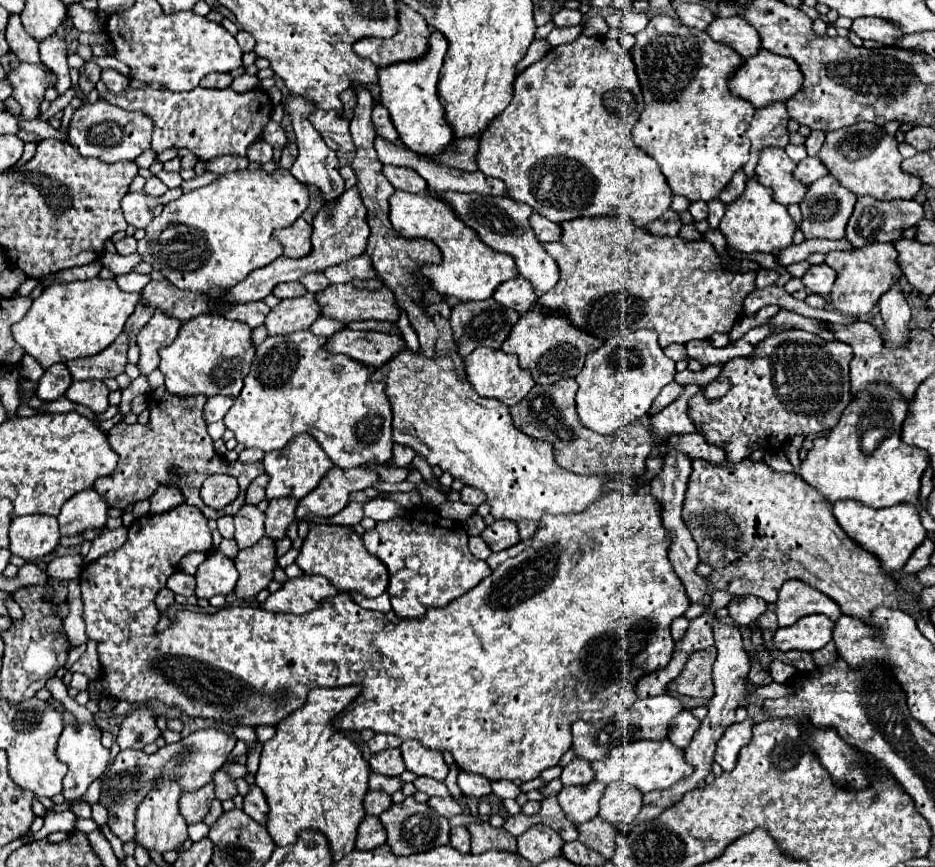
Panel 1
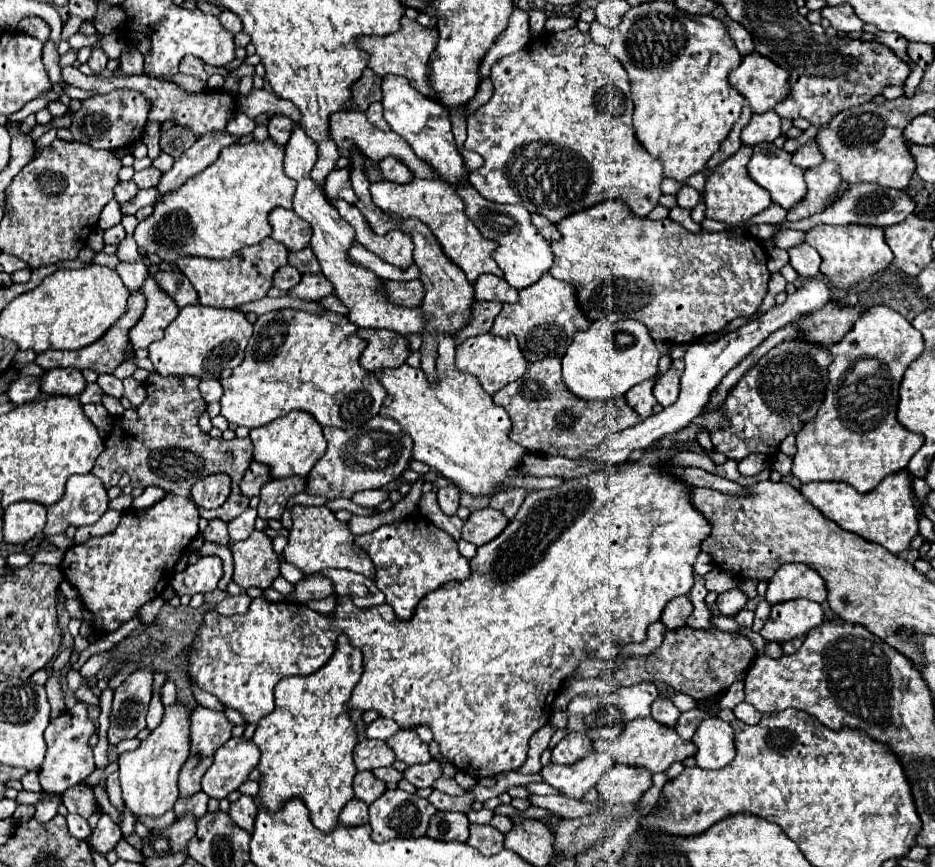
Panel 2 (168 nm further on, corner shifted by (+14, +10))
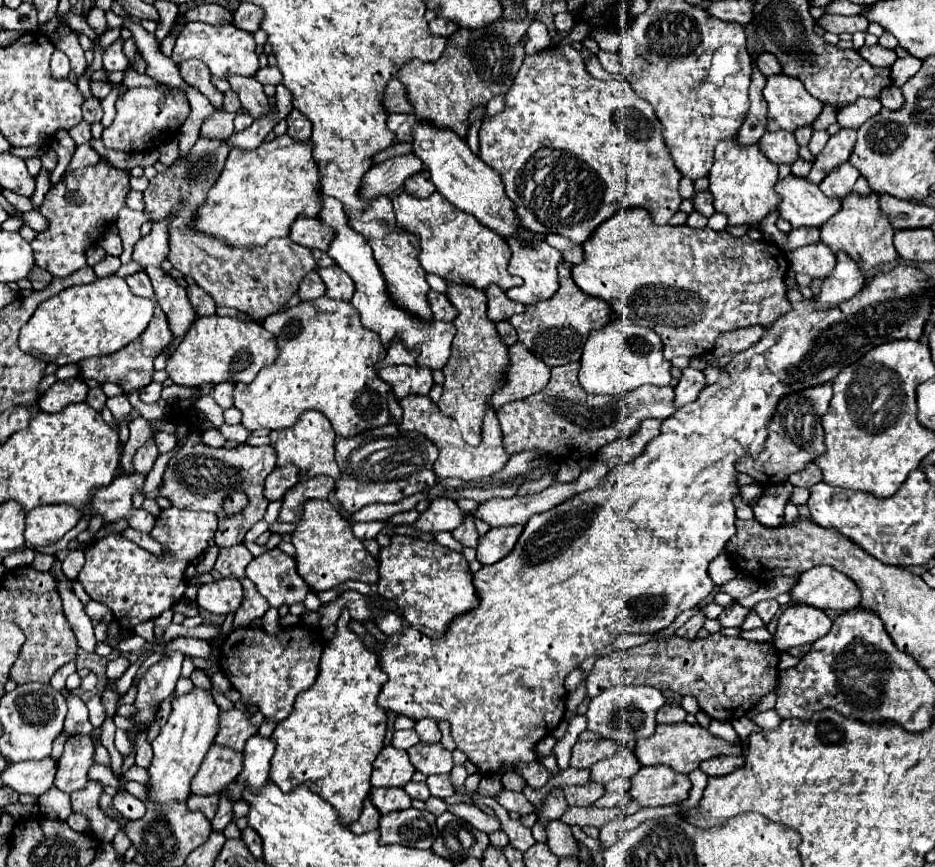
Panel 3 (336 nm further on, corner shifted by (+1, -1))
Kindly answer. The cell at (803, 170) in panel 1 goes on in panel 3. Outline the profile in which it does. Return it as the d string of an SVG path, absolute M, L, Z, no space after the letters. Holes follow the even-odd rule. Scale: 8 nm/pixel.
M839 130L835 136L829 138L827 146L821 150L821 154L815 156L811 174L807 176L811 182L819 184L833 168L837 168L839 164L847 162L853 146L857 140L857 132L855 130Z

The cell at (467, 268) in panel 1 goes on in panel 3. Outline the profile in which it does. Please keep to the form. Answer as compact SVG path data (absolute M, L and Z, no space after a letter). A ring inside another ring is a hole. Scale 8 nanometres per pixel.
M401 192L393 196L393 208L395 208L397 226L405 228L407 232L417 234L419 240L423 240L421 266L427 272L433 272L457 284L473 284L477 288L487 288L489 284L497 284L503 290L509 290L513 286L523 284L519 276L513 276L507 272L511 248L503 240L503 236L483 226L475 216L455 208L439 192L433 192L425 200L415 198L407 192Z

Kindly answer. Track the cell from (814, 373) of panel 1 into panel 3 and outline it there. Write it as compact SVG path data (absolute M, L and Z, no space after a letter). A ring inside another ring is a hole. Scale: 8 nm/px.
M831 382L783 396L783 400L779 400L775 408L775 414L771 416L765 448L755 456L739 458L737 470L743 474L749 474L763 486L787 482L789 474L803 470L807 462L813 462L813 458L825 452L821 418L827 414L829 402L831 402Z

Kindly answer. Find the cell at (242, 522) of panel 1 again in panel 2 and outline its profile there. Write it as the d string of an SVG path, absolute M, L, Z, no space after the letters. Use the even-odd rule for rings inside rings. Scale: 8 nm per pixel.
M248 507L244 513L240 513L234 521L228 523L228 531L230 531L230 541L244 541L250 537L250 533L254 531L254 521L256 521L256 509Z

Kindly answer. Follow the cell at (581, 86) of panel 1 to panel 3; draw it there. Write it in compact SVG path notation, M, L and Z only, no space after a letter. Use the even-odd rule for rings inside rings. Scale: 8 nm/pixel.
M557 46L557 48L549 48L545 52L539 52L535 56L527 56L523 60L523 66L519 68L517 76L515 76L515 84L509 88L507 96L505 96L505 108L503 112L495 114L495 116L489 116L483 120L481 124L481 130L479 130L479 158L489 164L493 170L499 172L503 184L505 184L505 192L507 192L507 198L515 204L515 214L519 216L519 222L525 226L525 228L531 228L533 232L537 234L561 234L565 238L569 238L571 242L575 244L581 244L585 242L591 232L601 224L605 222L609 216L613 216L615 212L623 210L623 208L631 208L631 206L643 206L649 214L657 214L661 216L661 224L667 224L669 218L679 210L679 204L681 204L681 196L677 192L677 186L679 186L679 180L681 180L681 174L679 170L673 166L673 160L667 152L667 146L663 142L663 134L661 134L661 124L651 108L651 104L647 104L645 100L641 100L631 84L627 80L611 80L611 82L605 82L605 80L595 80L587 70L585 70L585 62L587 58L591 58L591 52L589 50L575 50L571 46Z

